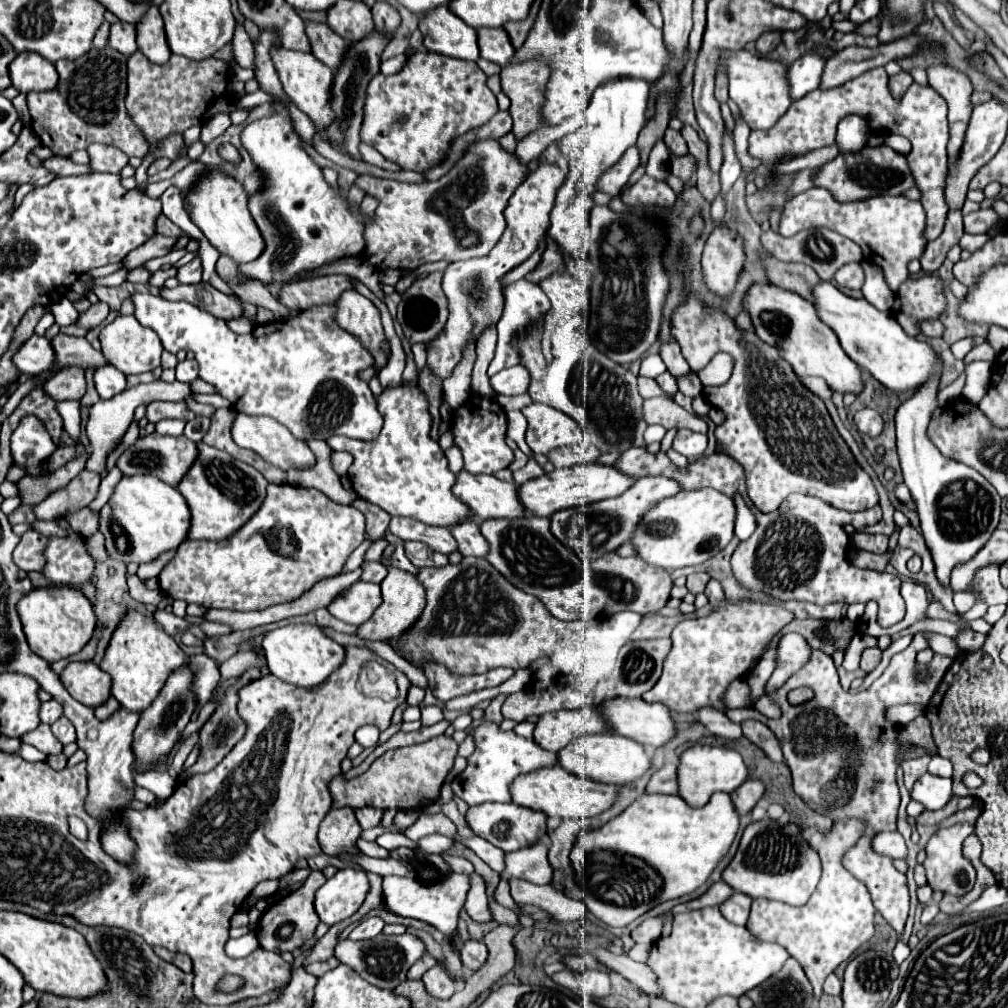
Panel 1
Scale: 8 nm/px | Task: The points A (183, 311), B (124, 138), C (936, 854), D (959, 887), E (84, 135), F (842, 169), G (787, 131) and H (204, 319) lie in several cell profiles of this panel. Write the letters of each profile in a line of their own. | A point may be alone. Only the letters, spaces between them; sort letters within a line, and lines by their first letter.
A H
B E
C D
F
G

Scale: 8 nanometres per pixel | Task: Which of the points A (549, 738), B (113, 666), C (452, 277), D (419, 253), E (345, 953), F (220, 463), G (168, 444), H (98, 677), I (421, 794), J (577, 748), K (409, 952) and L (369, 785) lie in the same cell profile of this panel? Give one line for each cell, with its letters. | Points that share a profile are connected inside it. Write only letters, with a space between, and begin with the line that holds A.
A
B
C
D
E K
F
G
H
I L
J

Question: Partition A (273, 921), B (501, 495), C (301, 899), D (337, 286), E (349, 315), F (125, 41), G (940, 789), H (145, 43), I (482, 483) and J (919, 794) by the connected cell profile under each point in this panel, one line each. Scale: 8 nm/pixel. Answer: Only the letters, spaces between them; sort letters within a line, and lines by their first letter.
A C
B I
D
E
F
G J
H

